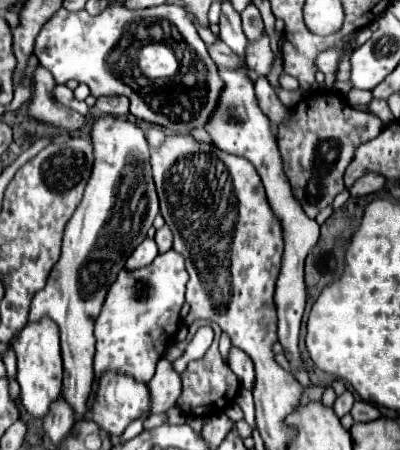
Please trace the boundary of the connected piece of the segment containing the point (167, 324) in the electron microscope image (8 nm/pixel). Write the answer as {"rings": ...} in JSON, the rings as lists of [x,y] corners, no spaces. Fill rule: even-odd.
{"rings":[[[174,250],[158,254],[146,268],[118,272],[94,324],[96,378],[114,368],[132,374],[136,380],[150,382],[158,360],[166,354],[168,334],[172,342],[182,324],[180,308],[184,304],[186,282],[188,272],[184,268],[184,258]]]}

